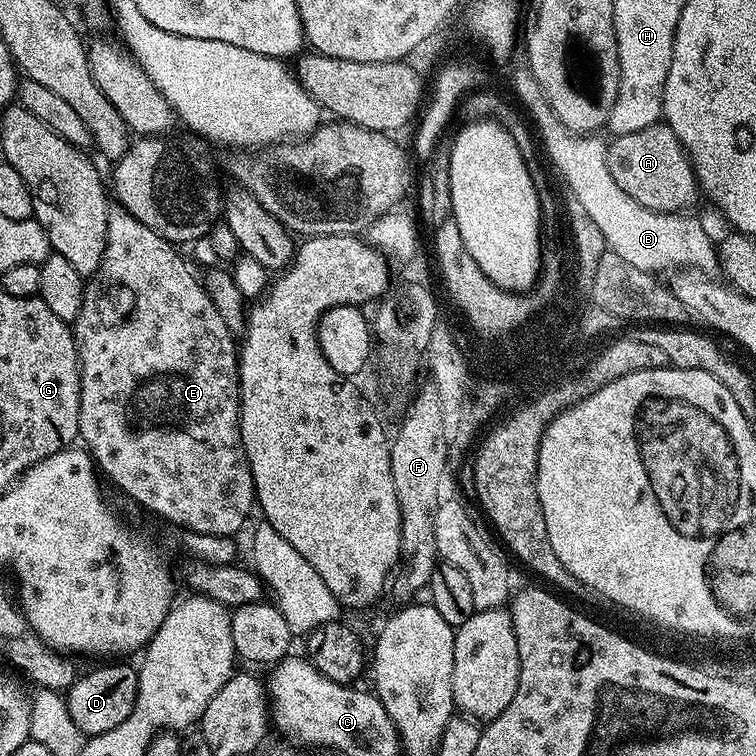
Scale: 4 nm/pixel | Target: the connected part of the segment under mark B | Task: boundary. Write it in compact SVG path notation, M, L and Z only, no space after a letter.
M520 59L515 62L512 68L512 88L515 96L520 100L519 105L528 110L529 119L535 128L540 132L539 141L543 142L547 156L550 158L553 166L558 170L561 178L568 186L568 192L578 200L591 219L599 227L600 232L606 242L607 249L618 254L624 262L644 271L650 271L654 274L660 273L660 270L682 270L689 268L695 271L701 271L705 274L715 271L719 267L719 253L715 241L711 240L703 224L696 218L690 216L691 213L672 213L652 211L641 203L635 202L616 182L610 177L610 170L606 166L606 154L608 153L607 141L602 140L598 134L577 134L572 133L564 126L561 120L553 112L553 108L546 102L545 95L542 94L542 88L538 84L537 78L527 61Z

